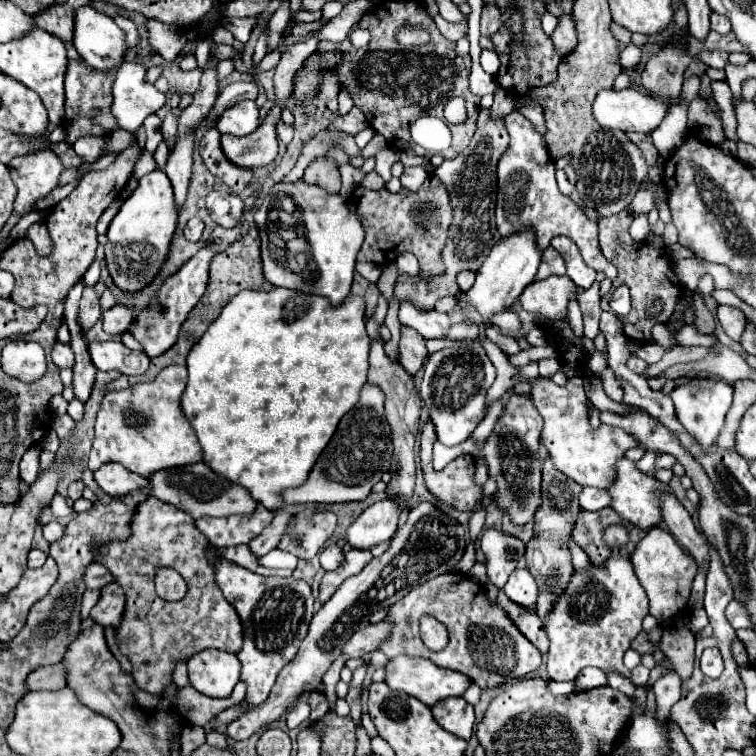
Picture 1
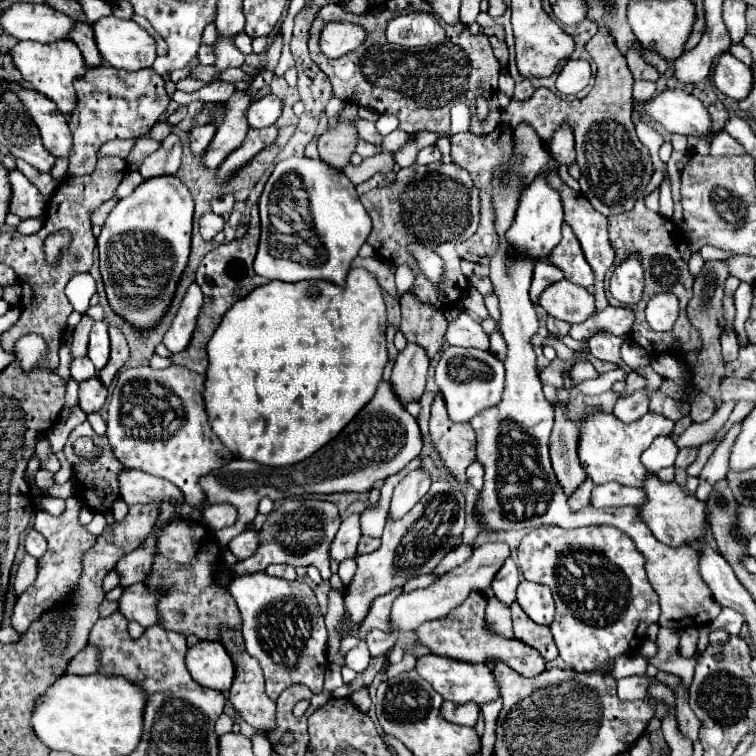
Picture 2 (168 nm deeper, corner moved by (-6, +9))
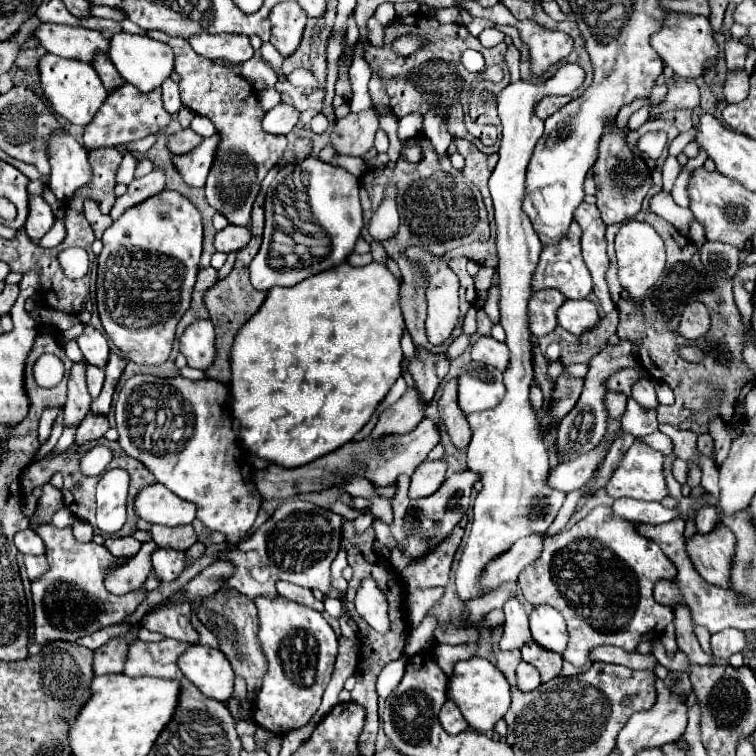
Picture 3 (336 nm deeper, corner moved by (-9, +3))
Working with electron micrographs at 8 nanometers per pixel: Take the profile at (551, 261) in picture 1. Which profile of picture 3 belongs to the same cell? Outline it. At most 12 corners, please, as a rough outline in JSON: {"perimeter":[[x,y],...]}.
{"perimeter":[[542,288],[530,300],[530,328],[540,338],[556,328],[562,292]]}

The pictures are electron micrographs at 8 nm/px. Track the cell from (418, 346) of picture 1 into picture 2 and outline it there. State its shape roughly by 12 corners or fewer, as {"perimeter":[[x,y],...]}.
{"perimeter":[[407,344],[393,366],[391,388],[403,406],[421,400],[430,361]]}

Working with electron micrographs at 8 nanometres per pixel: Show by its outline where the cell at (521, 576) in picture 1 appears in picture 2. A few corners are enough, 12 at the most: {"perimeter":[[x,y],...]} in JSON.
{"perimeter":[[521,580],[517,602],[537,624],[551,626],[555,602],[551,592]]}

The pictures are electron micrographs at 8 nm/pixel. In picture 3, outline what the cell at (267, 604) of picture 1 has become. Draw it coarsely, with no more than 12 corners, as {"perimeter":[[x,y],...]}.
{"perimeter":[[258,596],[268,672],[252,718],[280,736],[320,706],[338,638],[318,610]]}

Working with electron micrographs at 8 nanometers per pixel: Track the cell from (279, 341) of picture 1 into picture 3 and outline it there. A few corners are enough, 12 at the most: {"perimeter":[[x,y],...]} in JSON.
{"perimeter":[[384,264],[274,286],[230,350],[244,448],[354,438],[400,376]]}

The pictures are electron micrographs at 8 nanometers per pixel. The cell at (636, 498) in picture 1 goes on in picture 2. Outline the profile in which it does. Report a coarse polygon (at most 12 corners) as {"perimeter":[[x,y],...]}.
{"perimeter":[[653,474],[643,522],[667,546],[703,542],[707,504]]}

